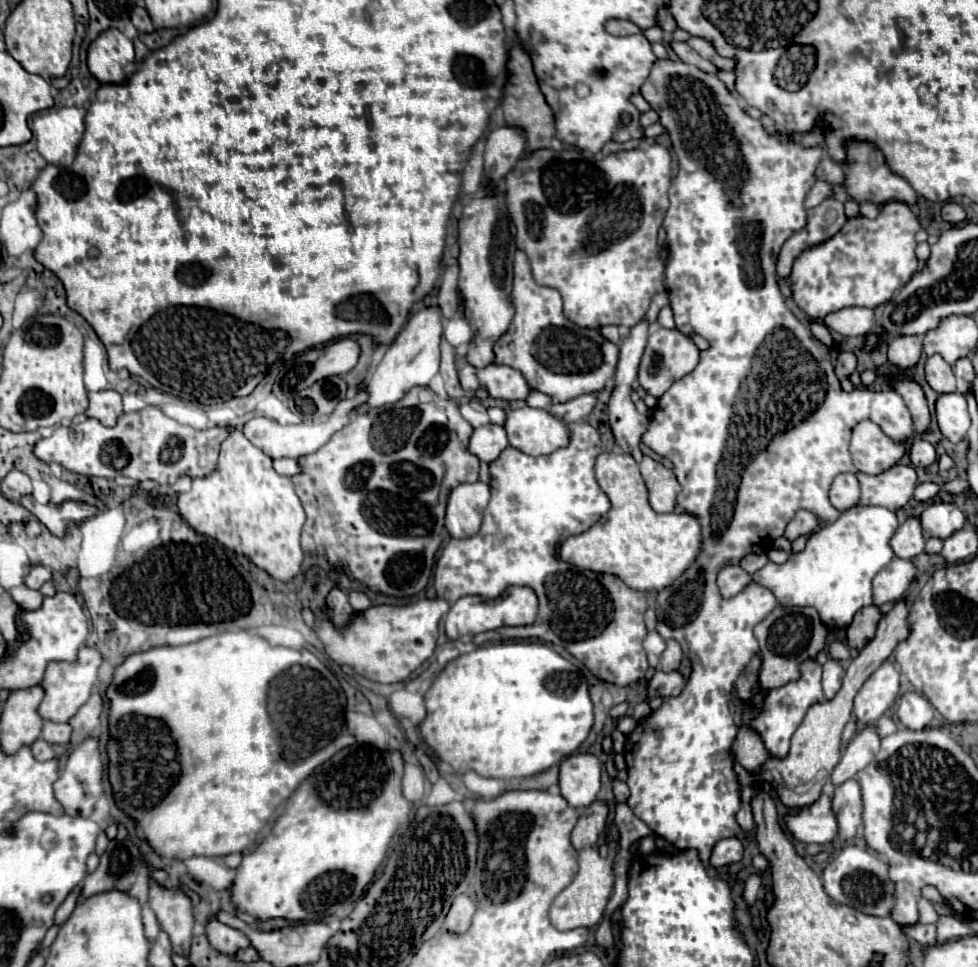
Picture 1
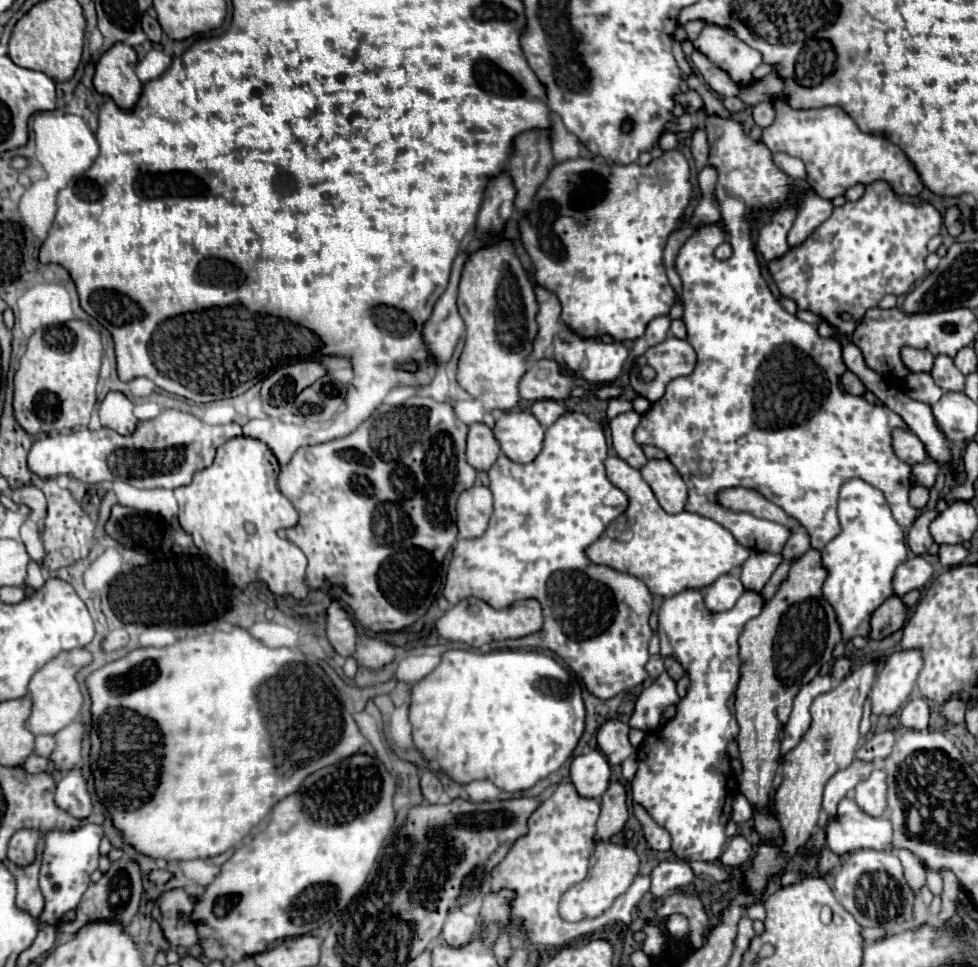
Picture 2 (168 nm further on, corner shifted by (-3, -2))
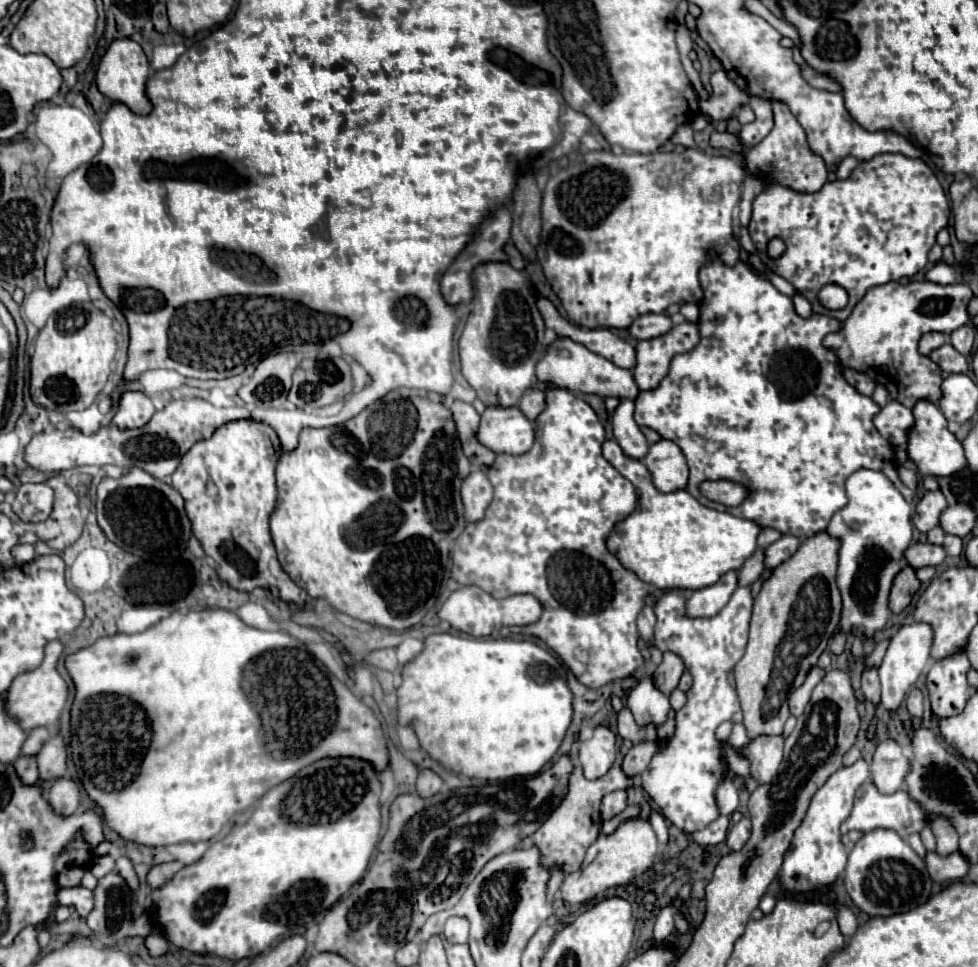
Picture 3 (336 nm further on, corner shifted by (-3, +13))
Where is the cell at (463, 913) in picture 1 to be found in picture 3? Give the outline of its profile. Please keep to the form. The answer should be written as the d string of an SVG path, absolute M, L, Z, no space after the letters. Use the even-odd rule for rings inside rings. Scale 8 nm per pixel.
M451 917L445 923L443 935L449 943L467 943L469 925L467 925L467 921L463 921L463 917Z

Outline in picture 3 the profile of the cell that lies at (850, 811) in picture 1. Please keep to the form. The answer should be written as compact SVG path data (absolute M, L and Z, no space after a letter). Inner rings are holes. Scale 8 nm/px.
M887 739L877 745L877 751L871 761L873 783L883 789L883 793L895 793L905 785L905 777L911 771L909 759L903 755L903 749L893 739Z

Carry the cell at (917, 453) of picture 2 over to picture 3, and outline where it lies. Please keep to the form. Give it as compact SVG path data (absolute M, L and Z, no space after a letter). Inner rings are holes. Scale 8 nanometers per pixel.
M889 401L875 417L873 423L881 437L885 437L891 445L905 445L907 431L913 425L913 413L899 401Z

